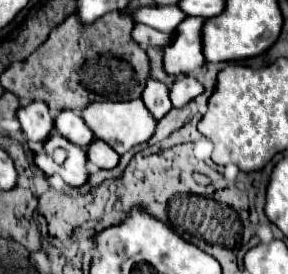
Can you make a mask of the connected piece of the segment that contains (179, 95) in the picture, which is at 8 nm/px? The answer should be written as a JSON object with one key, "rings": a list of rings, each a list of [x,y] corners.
{"rings":[[[180,77],[170,87],[170,101],[172,107],[184,107],[188,101],[192,101],[196,95],[200,95],[204,87],[194,77]]]}

